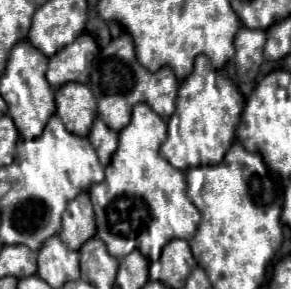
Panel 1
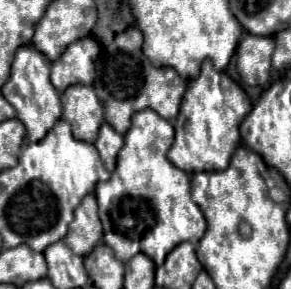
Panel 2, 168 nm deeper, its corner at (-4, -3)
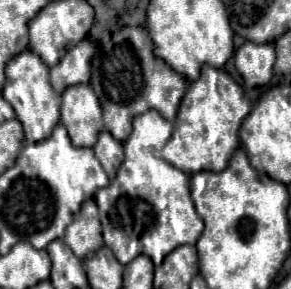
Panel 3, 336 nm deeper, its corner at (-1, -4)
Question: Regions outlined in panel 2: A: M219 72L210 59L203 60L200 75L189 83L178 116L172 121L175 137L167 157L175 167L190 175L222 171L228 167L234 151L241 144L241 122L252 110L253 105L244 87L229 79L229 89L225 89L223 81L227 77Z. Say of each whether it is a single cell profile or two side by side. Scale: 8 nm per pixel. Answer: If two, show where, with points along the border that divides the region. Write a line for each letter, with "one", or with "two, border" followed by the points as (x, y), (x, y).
A: one

